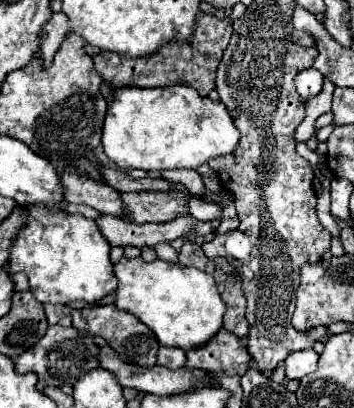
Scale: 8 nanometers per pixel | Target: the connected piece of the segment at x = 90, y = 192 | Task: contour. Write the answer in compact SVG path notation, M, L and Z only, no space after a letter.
M71 167L63 169L61 181L65 185L65 201L67 203L85 203L85 205L97 209L99 213L123 217L125 203L121 199L121 193L117 193L115 189L109 189L109 185L95 183L87 177L81 177L81 175L73 173Z

